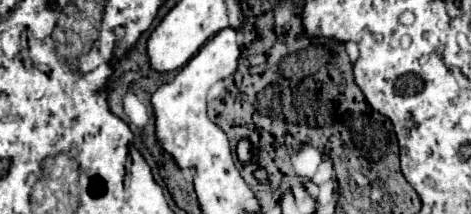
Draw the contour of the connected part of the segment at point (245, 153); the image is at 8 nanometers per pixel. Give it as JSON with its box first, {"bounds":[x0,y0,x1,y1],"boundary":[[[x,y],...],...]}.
{"bounds":[238,139,254,161],"boundary":[[[242,139],[240,143],[238,143],[238,157],[242,159],[242,161],[252,161],[254,159],[254,147],[252,147],[252,143],[250,141],[246,141],[246,139]]]}

